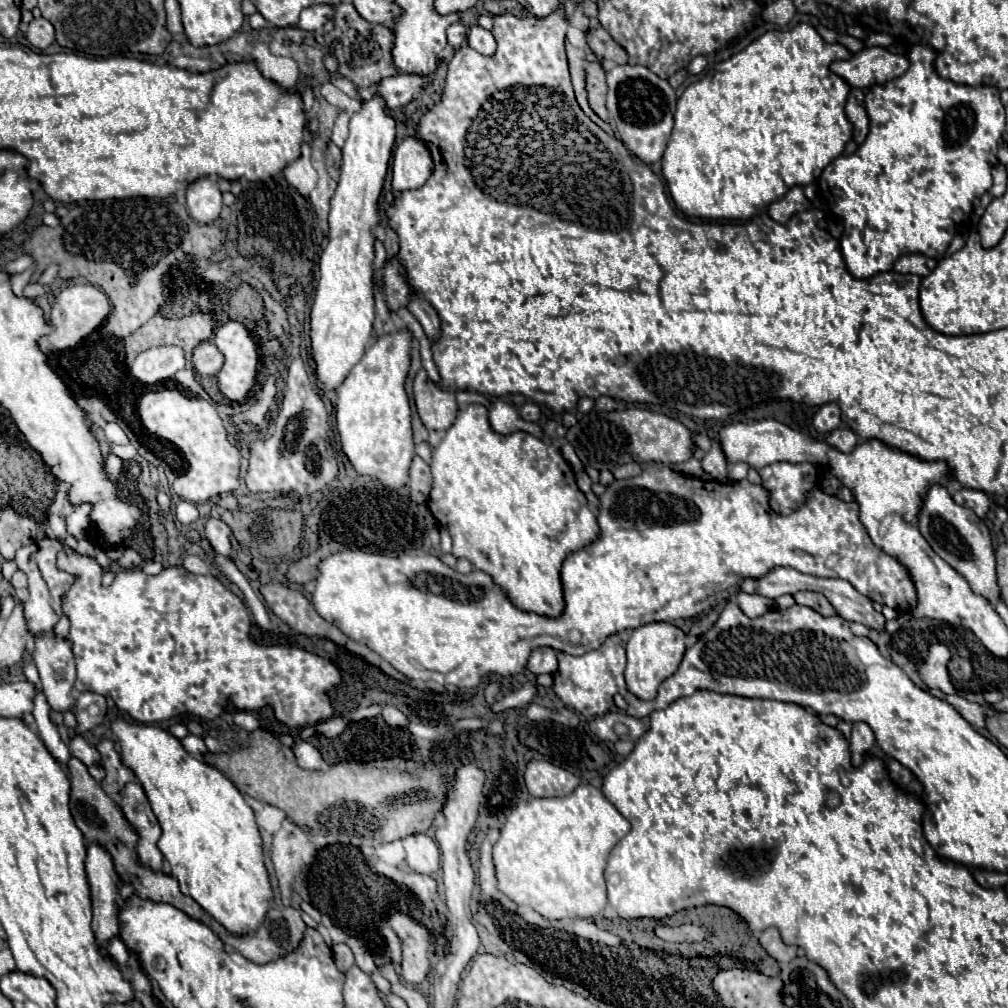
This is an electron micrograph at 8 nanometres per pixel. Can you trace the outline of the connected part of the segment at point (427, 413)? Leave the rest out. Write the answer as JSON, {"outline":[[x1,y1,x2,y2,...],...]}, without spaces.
{"outline":[[418,370,414,378,414,402,422,424,428,430,448,430,448,424,456,420,456,398,454,392,438,388,426,374]]}

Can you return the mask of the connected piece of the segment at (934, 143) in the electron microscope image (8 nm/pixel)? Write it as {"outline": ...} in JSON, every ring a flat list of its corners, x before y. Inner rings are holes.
{"outline":[[914,46,908,54,910,68,900,78,874,84,866,92,864,106,870,118,866,140,852,156,838,156,822,172,832,194,832,212,844,222,842,256,848,272,856,278,892,270,892,264,904,252,940,260,960,226,968,222,974,198,992,186,990,170,998,162,998,142,1006,128,1000,92,992,86,974,88,940,78,934,70,934,58,936,52,932,48]]}

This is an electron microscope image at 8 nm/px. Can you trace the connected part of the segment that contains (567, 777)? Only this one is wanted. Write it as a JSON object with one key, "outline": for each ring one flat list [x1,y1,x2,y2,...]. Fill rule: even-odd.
{"outline":[[542,760,528,762,524,780,526,780,528,792,536,798,566,796,580,784,580,780,572,772,560,766,554,766,550,762,542,762]]}

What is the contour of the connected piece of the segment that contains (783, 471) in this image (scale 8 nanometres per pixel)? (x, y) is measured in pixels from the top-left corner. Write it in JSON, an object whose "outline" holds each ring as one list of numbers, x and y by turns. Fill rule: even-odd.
{"outline":[[774,462,760,470,764,488,770,490,770,506,778,514,788,514,800,508,806,500,806,492,816,488,816,472,822,472,816,464,790,464]]}

